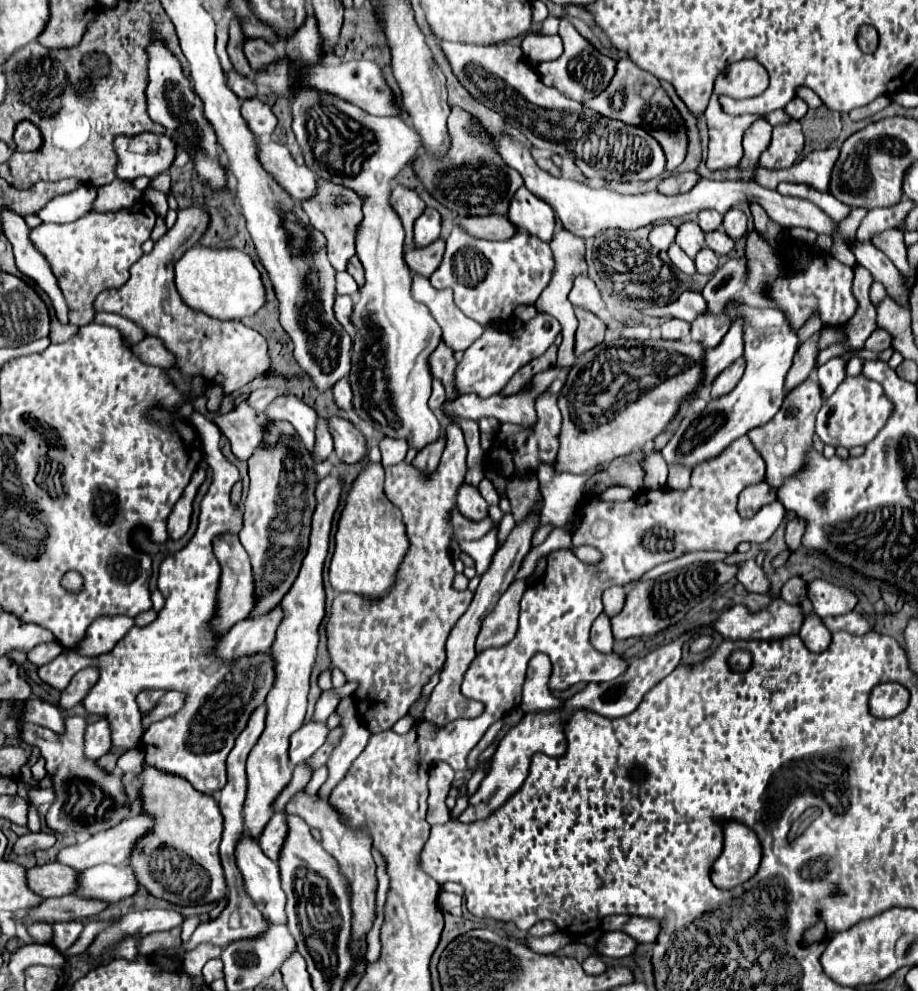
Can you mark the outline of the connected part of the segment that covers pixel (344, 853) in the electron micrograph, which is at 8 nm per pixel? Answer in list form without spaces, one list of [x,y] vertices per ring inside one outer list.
[[[299,791],[287,803],[287,813],[299,815],[301,819],[305,819],[305,823],[309,827],[315,827],[321,833],[323,849],[327,849],[327,853],[331,853],[331,857],[335,857],[339,871],[347,879],[349,893],[351,893],[351,913],[353,913],[353,917],[351,917],[351,947],[353,947],[351,957],[355,957],[355,965],[357,965],[363,961],[363,957],[367,953],[367,933],[371,931],[373,921],[377,917],[377,905],[375,905],[377,877],[375,877],[375,861],[371,855],[371,839],[363,831],[349,829],[343,823],[341,815],[327,805],[327,799],[317,799],[317,795],[309,797],[303,791]]]

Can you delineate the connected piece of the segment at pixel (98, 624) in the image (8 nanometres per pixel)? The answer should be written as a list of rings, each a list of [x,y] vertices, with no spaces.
[[[99,617],[87,629],[87,637],[79,641],[77,653],[87,657],[97,657],[115,647],[115,643],[133,627],[131,617]]]

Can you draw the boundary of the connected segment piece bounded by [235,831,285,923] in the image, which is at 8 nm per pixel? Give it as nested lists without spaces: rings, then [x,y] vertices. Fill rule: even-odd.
[[[243,831],[239,845],[235,847],[237,869],[243,877],[243,889],[255,907],[273,923],[285,923],[285,893],[279,881],[279,867],[275,861],[263,855],[259,843]]]

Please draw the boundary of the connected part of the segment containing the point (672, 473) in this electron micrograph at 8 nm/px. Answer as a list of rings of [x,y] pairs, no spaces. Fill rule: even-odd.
[[[671,465],[671,467],[669,467],[667,485],[669,485],[671,489],[685,489],[685,487],[689,485],[689,475],[691,475],[691,469],[689,469],[689,467]]]

